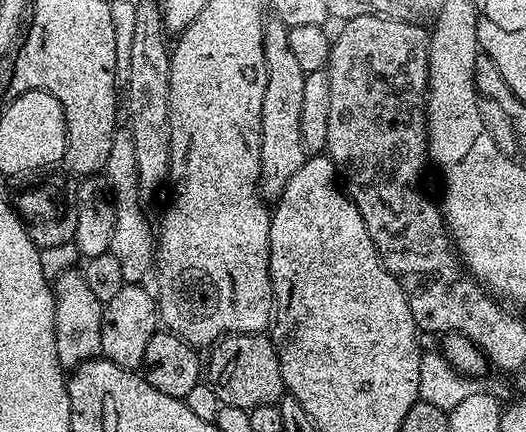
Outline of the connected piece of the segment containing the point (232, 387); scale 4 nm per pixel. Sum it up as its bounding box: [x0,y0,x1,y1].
[205,334,285,411]

